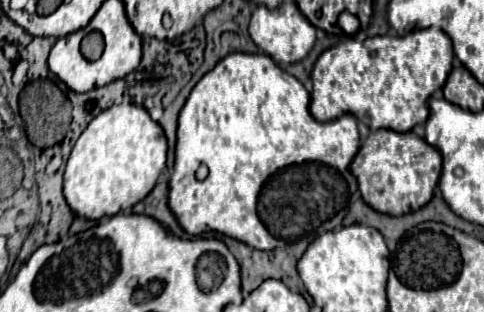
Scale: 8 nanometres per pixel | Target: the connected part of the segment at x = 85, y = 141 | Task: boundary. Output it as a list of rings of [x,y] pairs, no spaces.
[[[120,104],[106,108],[86,126],[66,162],[64,196],[68,206],[72,208],[72,212],[88,220],[100,220],[102,216],[114,216],[118,212],[132,208],[136,202],[140,202],[152,192],[162,168],[166,166],[166,154],[168,154],[168,142],[164,130],[160,128],[158,122],[150,118],[146,108],[134,104]]]

